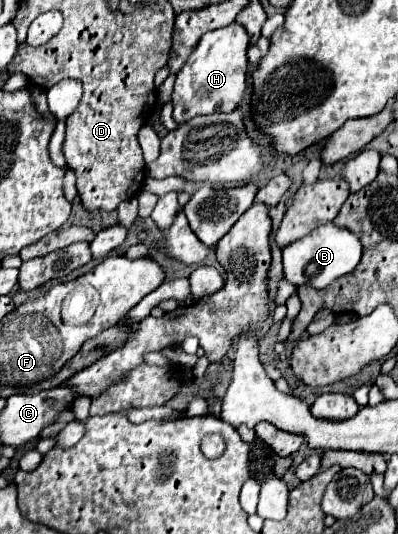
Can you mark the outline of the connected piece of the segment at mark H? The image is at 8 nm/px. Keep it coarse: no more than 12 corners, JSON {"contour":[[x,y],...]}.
{"contour":[[207,31],[173,89],[173,119],[231,113],[245,95],[249,37]]}

